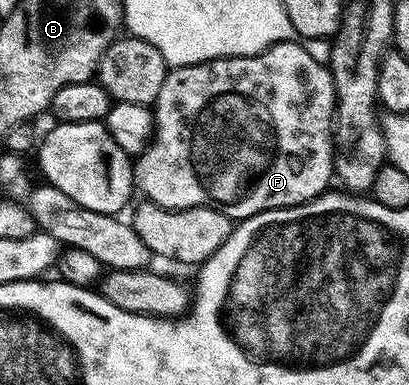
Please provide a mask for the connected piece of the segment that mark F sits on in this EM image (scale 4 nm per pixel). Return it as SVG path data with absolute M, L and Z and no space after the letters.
M286 40L265 49L261 54L252 56L226 56L216 60L206 60L200 64L190 64L184 68L171 68L167 73L160 93L153 103L155 130L151 143L134 157L133 184L144 201L162 208L212 208L225 214L232 222L261 214L265 210L288 208L309 202L321 193L328 191L330 180L333 180L335 168L335 83L331 69L327 64L317 62L313 54L302 43Z

